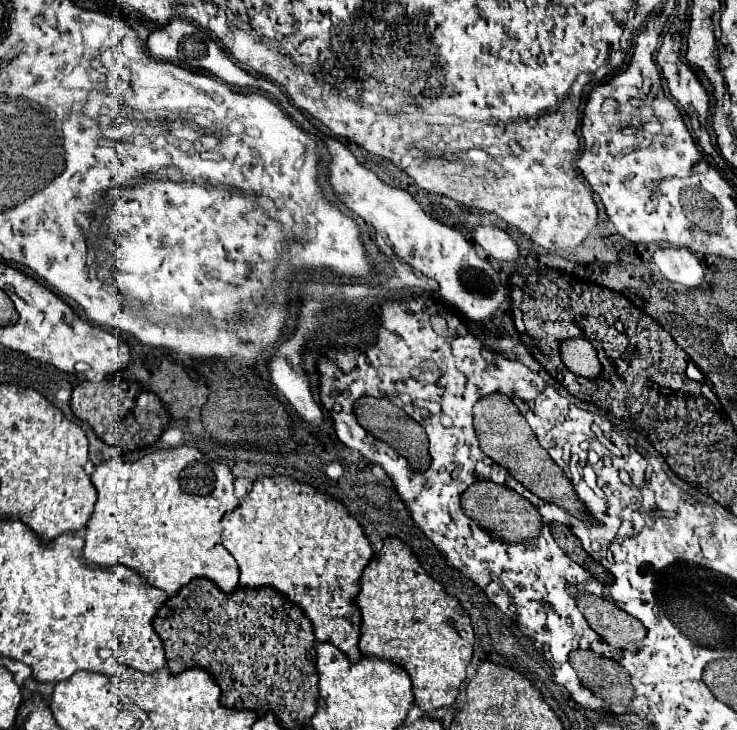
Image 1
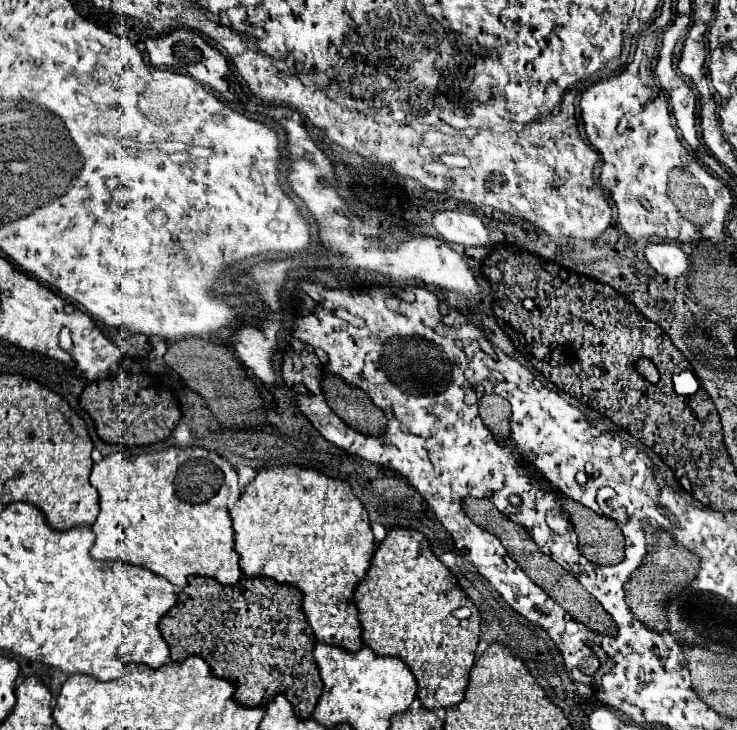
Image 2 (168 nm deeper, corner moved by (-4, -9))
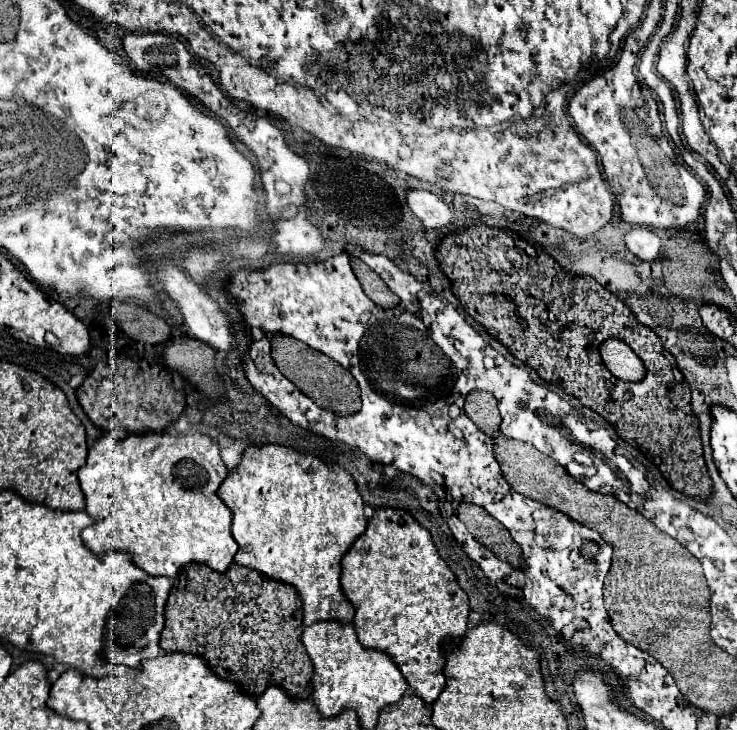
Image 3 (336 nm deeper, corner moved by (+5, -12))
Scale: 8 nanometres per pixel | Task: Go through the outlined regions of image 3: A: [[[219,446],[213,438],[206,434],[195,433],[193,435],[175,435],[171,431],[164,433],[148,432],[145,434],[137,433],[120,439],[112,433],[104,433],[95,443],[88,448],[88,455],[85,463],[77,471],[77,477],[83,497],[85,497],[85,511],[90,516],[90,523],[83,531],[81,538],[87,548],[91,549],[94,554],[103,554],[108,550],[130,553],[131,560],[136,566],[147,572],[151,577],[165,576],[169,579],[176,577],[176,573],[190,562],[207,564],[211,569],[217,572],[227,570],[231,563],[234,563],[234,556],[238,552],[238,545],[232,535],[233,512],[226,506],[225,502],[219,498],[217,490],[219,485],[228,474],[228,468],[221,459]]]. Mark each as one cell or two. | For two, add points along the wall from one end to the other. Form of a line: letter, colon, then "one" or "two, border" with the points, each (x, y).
A: one

